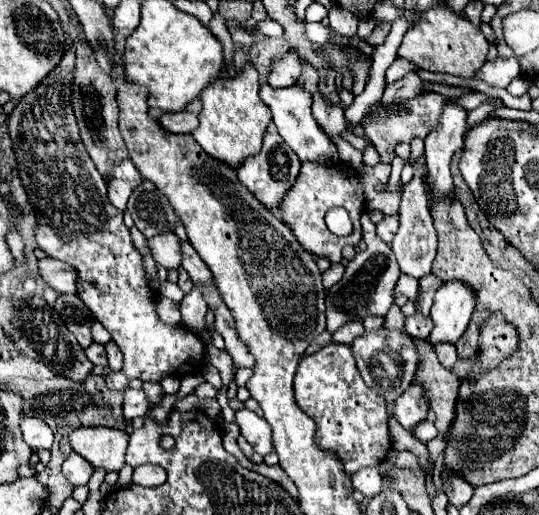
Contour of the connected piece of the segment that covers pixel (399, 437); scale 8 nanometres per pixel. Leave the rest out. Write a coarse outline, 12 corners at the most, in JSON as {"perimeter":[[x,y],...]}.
{"perimeter":[[389,418],[391,442],[397,450],[419,456],[421,470],[431,474],[427,444],[413,438],[397,420]]}

